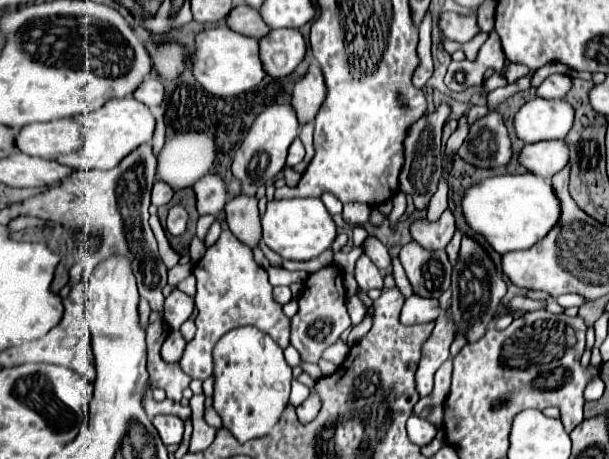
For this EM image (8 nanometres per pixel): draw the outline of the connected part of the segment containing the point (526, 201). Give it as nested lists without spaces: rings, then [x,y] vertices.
[[[532,173],[488,177],[468,187],[462,195],[462,215],[472,233],[482,235],[486,243],[500,255],[532,247],[554,227],[558,219],[558,199],[552,191],[550,179]]]

